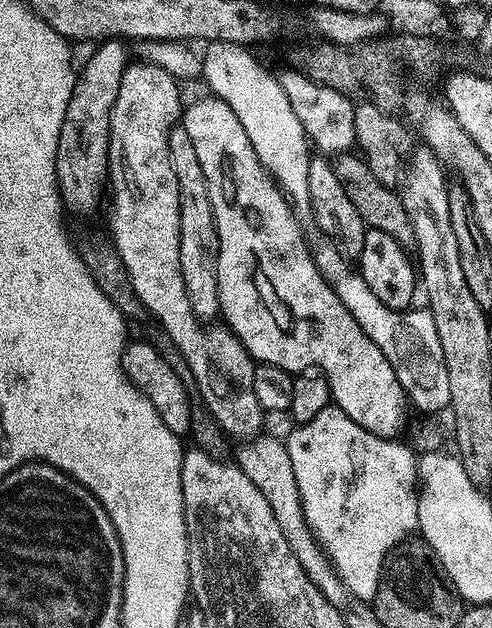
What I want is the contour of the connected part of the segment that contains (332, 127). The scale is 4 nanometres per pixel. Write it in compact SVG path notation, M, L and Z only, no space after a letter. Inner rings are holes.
M286 70L286 73L281 73L280 79L284 94L288 94L288 102L292 102L292 114L300 118L300 126L304 126L306 131L306 139L321 155L337 158L355 147L355 101L320 82L312 82L312 78L308 78L303 72Z

